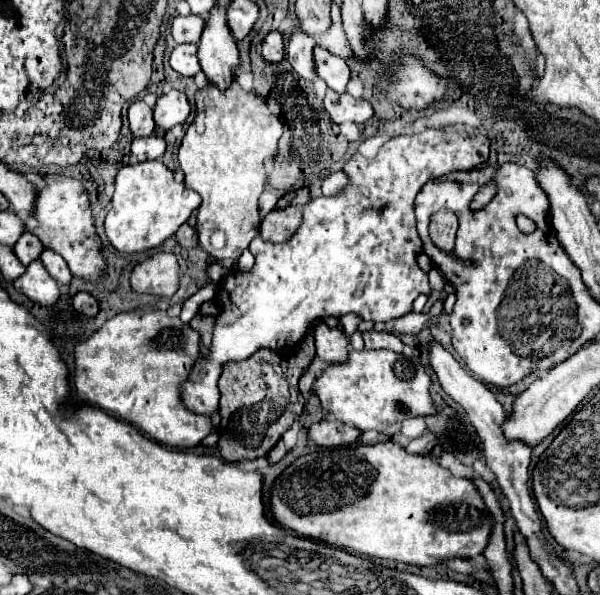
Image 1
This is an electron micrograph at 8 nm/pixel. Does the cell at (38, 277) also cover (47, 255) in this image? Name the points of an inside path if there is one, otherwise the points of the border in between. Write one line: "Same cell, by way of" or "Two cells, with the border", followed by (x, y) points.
Two cells, with the border (39, 259), (45, 266), (47, 273), (57, 283), (60, 283), (62, 288)

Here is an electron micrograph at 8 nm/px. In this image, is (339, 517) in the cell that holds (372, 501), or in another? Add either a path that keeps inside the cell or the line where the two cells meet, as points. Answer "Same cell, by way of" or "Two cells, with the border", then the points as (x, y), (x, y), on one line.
Same cell, by way of (355, 506)

